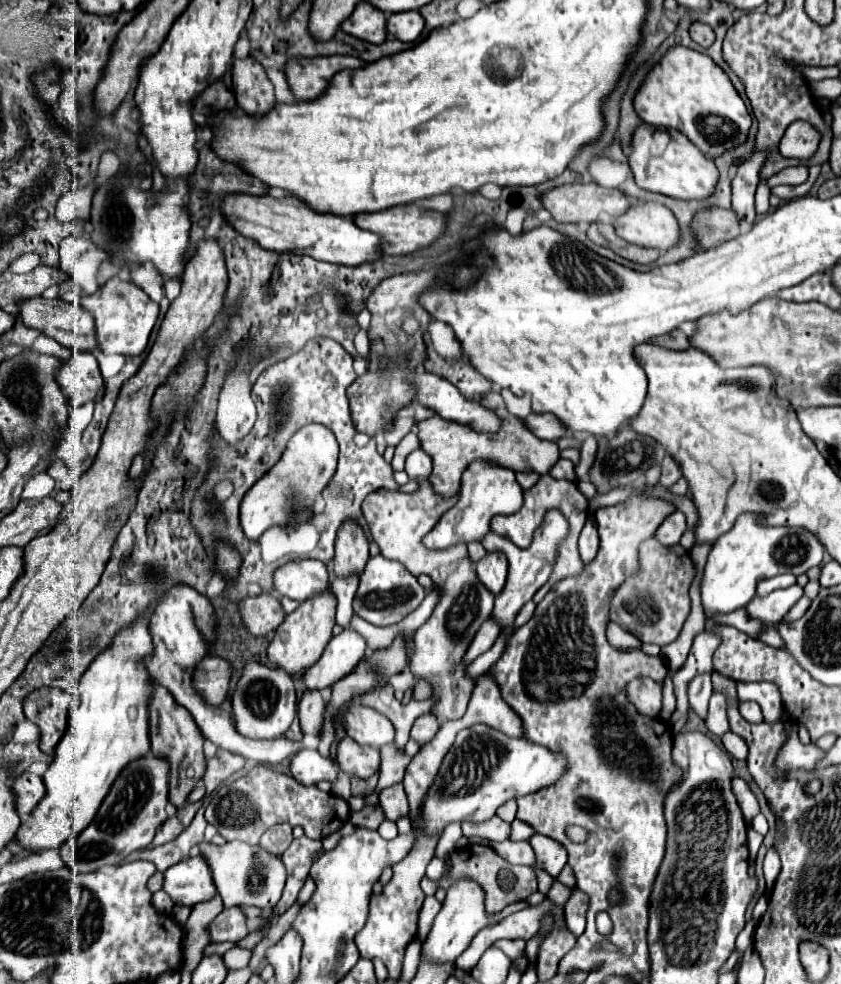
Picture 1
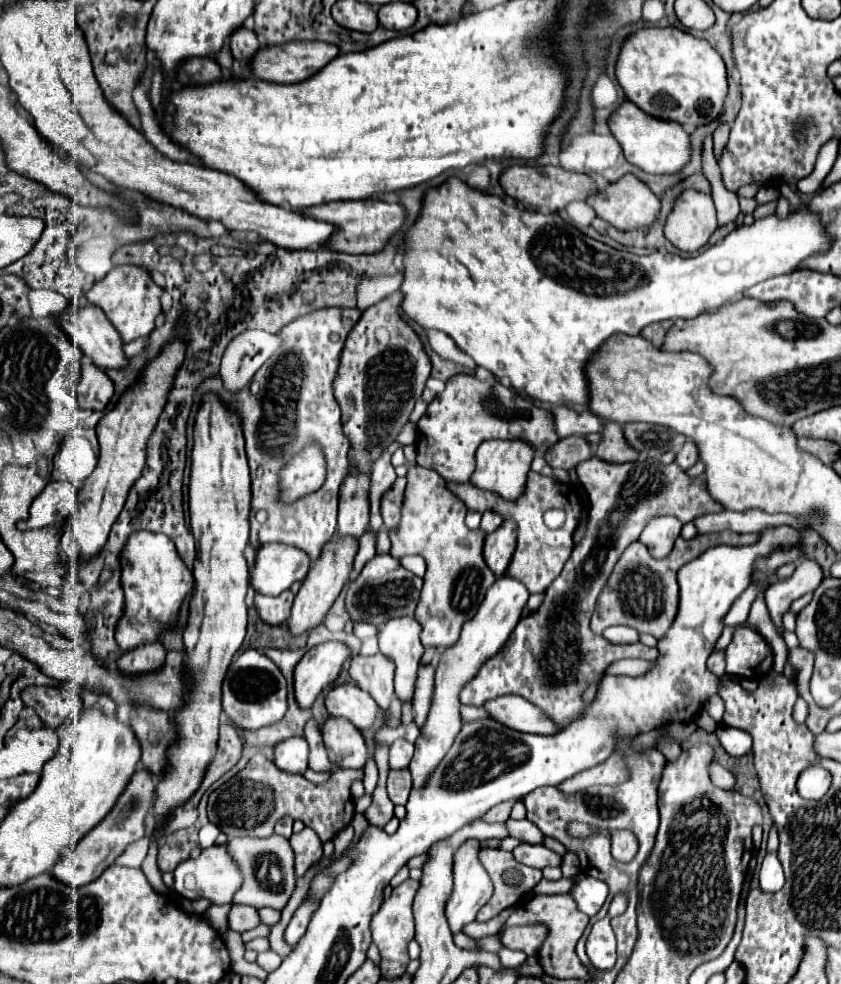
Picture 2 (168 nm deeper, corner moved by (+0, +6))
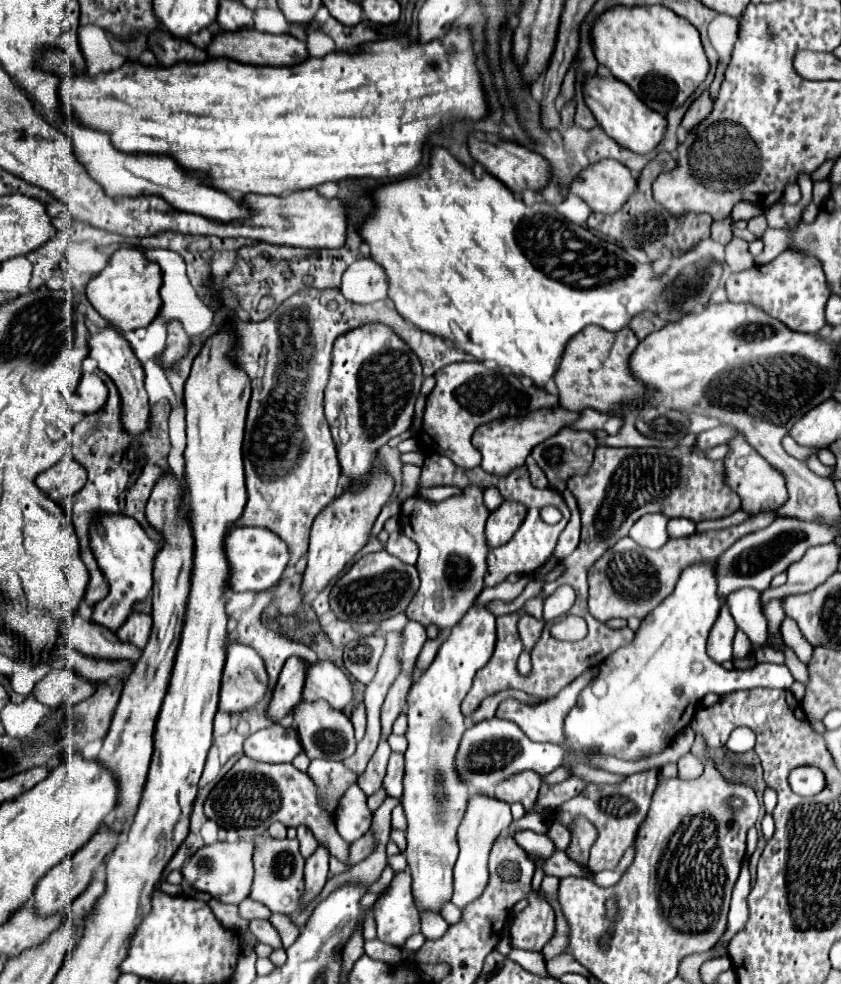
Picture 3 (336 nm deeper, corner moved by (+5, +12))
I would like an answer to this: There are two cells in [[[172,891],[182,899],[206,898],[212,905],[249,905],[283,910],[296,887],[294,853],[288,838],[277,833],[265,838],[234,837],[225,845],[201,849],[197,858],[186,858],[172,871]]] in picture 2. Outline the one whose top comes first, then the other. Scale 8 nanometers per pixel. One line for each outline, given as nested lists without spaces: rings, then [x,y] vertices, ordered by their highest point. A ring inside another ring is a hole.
[[[277,833],[265,838],[234,837],[229,839],[225,847],[242,874],[242,884],[233,895],[232,905],[283,910],[294,892],[297,880],[294,871],[294,853],[288,838],[281,837]]]
[[[214,845],[201,849],[197,858],[186,858],[172,871],[174,885],[172,891],[182,899],[199,900],[206,898],[212,905],[232,905],[233,895],[242,884],[242,874],[237,863],[229,857],[225,845]]]

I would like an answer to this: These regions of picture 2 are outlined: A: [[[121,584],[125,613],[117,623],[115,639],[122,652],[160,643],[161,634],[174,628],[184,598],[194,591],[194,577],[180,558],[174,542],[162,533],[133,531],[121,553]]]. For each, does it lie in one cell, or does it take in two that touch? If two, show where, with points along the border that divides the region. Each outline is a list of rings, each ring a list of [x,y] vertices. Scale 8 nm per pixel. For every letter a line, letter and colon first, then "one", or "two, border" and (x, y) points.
A: one

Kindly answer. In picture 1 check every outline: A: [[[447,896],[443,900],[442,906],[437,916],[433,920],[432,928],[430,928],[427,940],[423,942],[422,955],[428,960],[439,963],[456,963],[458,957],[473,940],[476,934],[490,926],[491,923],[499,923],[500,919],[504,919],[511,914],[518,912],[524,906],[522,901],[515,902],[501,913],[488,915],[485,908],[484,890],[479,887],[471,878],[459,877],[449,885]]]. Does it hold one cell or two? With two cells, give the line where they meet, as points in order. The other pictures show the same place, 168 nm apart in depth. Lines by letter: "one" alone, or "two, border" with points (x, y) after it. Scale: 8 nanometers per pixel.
A: one

